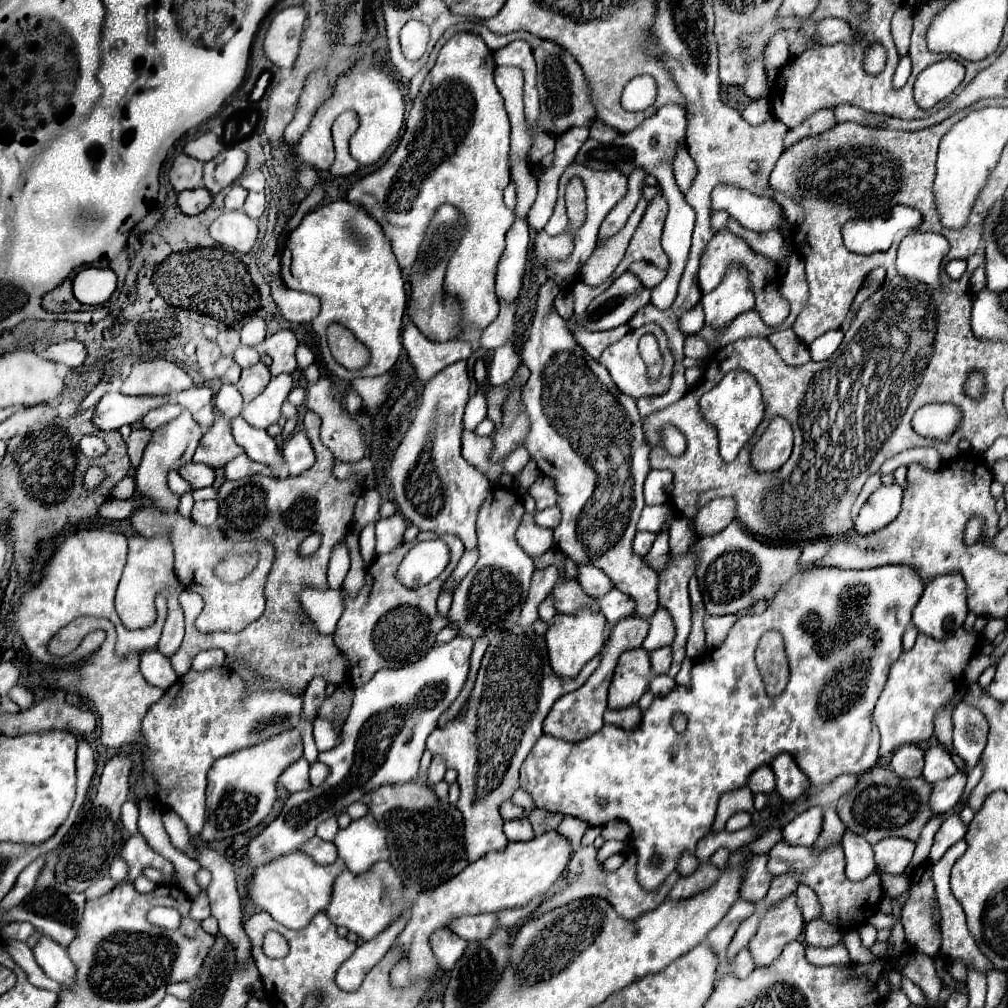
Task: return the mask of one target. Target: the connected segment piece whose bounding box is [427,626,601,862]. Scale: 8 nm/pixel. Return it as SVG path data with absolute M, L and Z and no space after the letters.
M515 626L507 632L497 634L481 662L481 670L473 688L473 694L469 702L465 704L463 716L457 718L453 726L447 728L437 728L429 738L427 738L427 748L435 758L441 758L447 768L455 768L459 772L459 788L461 788L461 798L459 798L459 812L465 818L465 846L469 860L475 862L477 858L485 856L491 850L501 850L509 844L507 836L503 834L503 824L505 820L499 814L499 806L505 800L511 800L513 792L519 788L519 766L527 758L527 752L531 746L539 740L543 734L543 720L549 714L551 706L555 704L557 698L563 694L569 694L577 688L581 688L587 678L595 672L595 668L601 662L601 654L593 658L581 672L579 676L571 680L557 678L553 670L549 668L549 656L547 648L541 642L541 636L537 636L533 630L525 630L521 626Z

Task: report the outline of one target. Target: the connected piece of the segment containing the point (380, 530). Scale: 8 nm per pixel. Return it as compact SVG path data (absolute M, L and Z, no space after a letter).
M395 514L391 518L381 518L375 524L377 554L385 554L385 552L391 552L393 548L397 548L403 542L405 530L407 530L407 522L403 516Z

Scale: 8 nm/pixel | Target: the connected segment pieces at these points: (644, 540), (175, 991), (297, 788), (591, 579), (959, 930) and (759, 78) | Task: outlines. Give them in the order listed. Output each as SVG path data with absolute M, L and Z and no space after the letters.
M637 532L635 540L633 540L633 552L637 552L637 556L645 556L649 552L653 540L655 540L653 532Z
M179 982L179 984L171 984L167 988L167 992L173 994L173 996L177 996L177 998L181 998L181 1000L187 1000L193 994L193 988L191 988L189 982Z
M299 758L297 762L293 762L281 776L279 782L289 790L289 792L301 792L301 790L309 790L309 762L305 758Z
M579 566L579 578L577 582L583 586L585 592L589 592L589 596L593 598L601 598L605 596L605 592L609 592L615 584L605 576L605 572L601 572L599 568L593 566Z
M961 840L961 842L957 842L957 844L953 844L953 846L945 852L945 856L943 856L939 862L935 862L935 864L931 866L933 882L935 882L935 894L937 894L937 900L939 900L939 906L941 906L941 914L943 914L943 946L941 946L941 952L943 952L943 956L947 956L947 958L959 958L959 960L963 960L965 966L973 964L978 972L987 974L989 970L993 970L993 964L991 964L979 950L977 944L975 944L975 940L973 940L973 936L969 934L967 922L965 922L965 912L963 912L959 900L953 896L951 886L949 886L951 868L953 868L953 864L965 854L965 850L967 850L967 844L965 844L965 840Z
M757 58L753 60L751 64L747 64L749 68L749 78L747 82L743 84L743 90L745 94L751 98L751 100L759 100L759 98L769 98L769 84L767 84L767 76L765 76L765 70L763 70L763 58Z

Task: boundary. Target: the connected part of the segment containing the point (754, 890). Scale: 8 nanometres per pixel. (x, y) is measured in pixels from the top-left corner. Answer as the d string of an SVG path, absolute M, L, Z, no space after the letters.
M753 856L743 870L743 882L739 888L741 900L747 902L761 902L771 886L773 876L767 872L767 856Z

